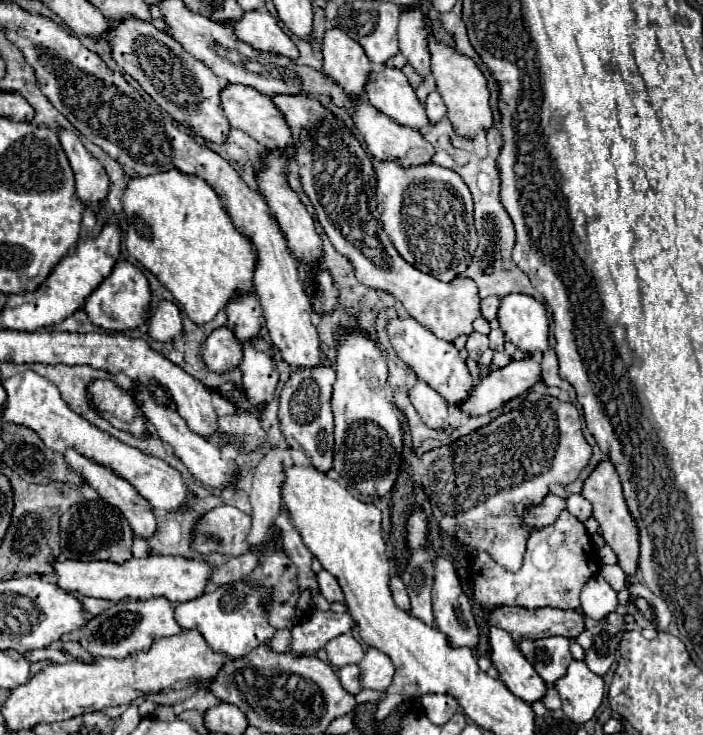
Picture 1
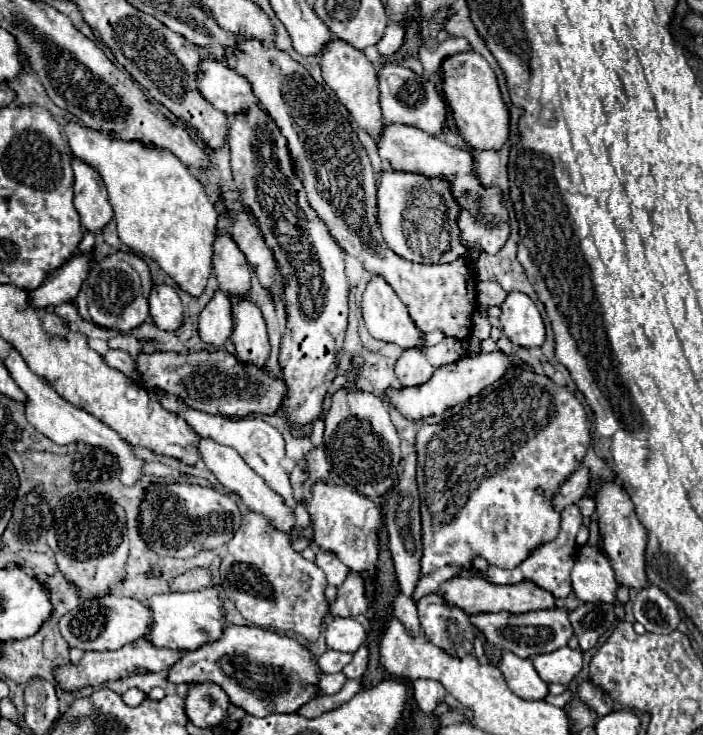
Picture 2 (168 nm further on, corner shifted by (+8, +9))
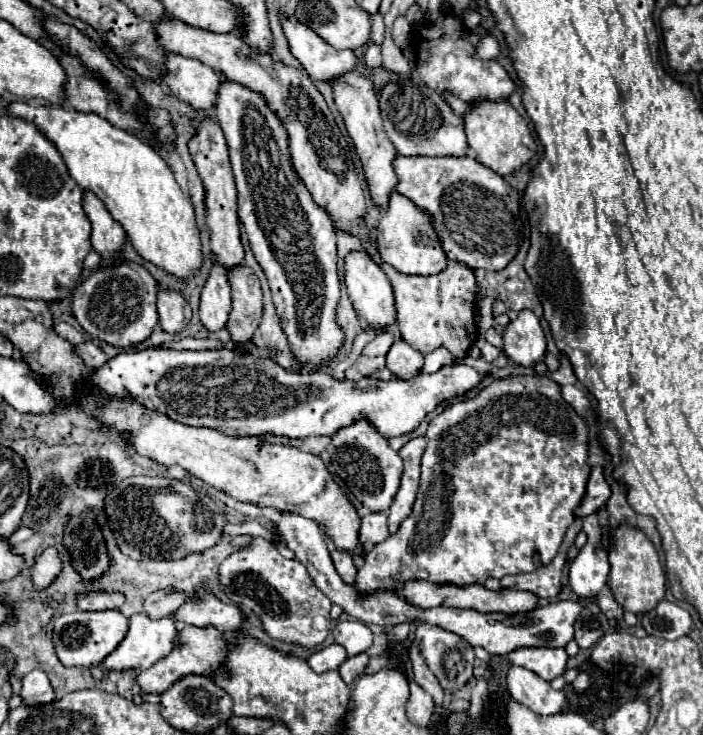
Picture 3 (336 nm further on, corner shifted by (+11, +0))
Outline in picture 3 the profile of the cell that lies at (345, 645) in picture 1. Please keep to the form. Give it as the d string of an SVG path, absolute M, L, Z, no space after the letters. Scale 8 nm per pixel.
M339 621L333 627L333 637L337 645L343 645L349 657L367 651L373 645L371 629L361 621Z

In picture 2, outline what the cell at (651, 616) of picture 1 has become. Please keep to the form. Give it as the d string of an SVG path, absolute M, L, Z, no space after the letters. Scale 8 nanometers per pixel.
M656 586L636 592L634 616L648 632L654 634L670 634L682 620L678 606Z

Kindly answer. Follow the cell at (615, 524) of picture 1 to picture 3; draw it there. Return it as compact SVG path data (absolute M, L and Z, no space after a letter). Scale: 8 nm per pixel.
M621 523L613 531L611 549L609 549L609 587L613 591L615 601L631 611L631 613L647 613L657 607L657 603L665 597L665 571L659 563L659 555L651 539L637 525Z

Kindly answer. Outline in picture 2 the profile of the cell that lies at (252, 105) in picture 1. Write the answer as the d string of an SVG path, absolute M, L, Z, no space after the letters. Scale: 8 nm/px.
M204 58L200 62L198 90L214 108L228 116L244 112L244 108L250 108L252 104L258 104L244 76L232 72L232 68L228 68L224 62L210 58Z

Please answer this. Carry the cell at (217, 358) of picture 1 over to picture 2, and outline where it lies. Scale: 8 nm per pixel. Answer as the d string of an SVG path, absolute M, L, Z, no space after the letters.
M216 290L212 300L200 312L200 336L208 344L224 344L232 334L232 302Z

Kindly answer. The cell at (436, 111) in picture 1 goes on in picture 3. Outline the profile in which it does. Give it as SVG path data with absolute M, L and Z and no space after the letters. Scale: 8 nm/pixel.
M483 37L477 45L475 45L475 57L481 57L481 59L495 59L499 55L499 43L497 39L493 37Z

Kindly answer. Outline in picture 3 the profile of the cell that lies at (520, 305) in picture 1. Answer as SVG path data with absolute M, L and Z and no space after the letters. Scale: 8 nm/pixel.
M519 311L503 333L503 351L509 359L523 367L531 367L545 357L545 335L539 325L539 319L533 311Z

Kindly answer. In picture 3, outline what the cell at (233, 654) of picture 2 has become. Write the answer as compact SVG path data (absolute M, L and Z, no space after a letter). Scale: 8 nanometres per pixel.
M179 623L177 629L179 629L179 643L175 645L175 649L165 659L157 661L153 667L149 667L137 677L137 683L145 693L165 693L169 685L181 681L181 677L187 677L187 675L213 677L221 673L229 677L229 669L225 669L227 655L229 655L229 643L225 641L225 635L221 631L201 629L195 625L187 625L187 623Z

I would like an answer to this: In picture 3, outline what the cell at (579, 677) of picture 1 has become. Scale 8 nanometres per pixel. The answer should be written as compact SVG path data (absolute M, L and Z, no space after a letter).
M531 647L519 649L509 655L513 665L521 665L533 673L537 673L545 681L553 681L567 671L567 653L565 649L547 649L547 647Z

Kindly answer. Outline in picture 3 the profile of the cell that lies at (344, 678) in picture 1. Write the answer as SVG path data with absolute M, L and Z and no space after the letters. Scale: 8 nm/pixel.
M333 643L333 645L325 647L325 649L315 651L315 653L309 657L307 663L309 663L309 667L311 667L315 673L325 673L325 671L337 671L337 669L343 665L345 659L347 659L345 649L343 649L341 645L337 645L337 643Z

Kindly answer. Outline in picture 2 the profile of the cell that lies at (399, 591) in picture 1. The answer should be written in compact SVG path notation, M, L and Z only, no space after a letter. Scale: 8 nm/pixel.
M402 594L396 596L394 616L402 622L402 626L406 628L406 632L410 636L420 636L422 630L420 630L420 620L418 620L418 614L416 614L416 604L408 596L402 596Z

